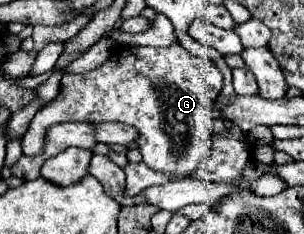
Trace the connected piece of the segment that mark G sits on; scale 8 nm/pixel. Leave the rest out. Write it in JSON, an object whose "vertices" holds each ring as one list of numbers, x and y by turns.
{"vertices":[[178,41,168,47,136,47,136,45,118,45,112,51,110,59,98,65,88,73,66,73,62,77,60,93,54,101,46,103,32,119,32,125,22,137,24,155,38,155,44,143,44,131,62,121,122,121,134,125,138,129,138,149,146,161,156,171,174,173,178,177,190,175,200,161,204,161,210,153,210,139,214,135,212,127,212,109,218,93,222,91,224,75,216,67,216,63,208,59,200,59,188,53]]}

